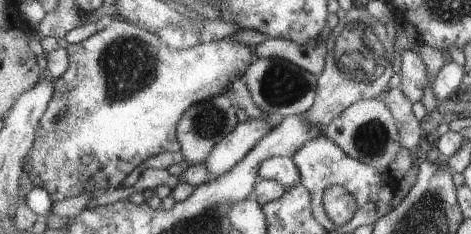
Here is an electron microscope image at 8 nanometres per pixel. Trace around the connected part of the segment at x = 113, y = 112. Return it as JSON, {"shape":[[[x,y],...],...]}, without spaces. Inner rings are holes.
{"shape":[[[114,17],[112,23],[104,30],[98,31],[89,39],[81,43],[72,43],[68,48],[71,56],[71,67],[62,78],[57,80],[57,92],[53,101],[50,103],[49,109],[42,117],[40,126],[37,130],[36,144],[31,150],[31,155],[28,163],[29,179],[35,187],[39,187],[48,191],[50,194],[50,204],[62,201],[65,198],[72,196],[72,186],[76,186],[83,177],[88,175],[93,180],[95,188],[100,188],[105,192],[106,188],[114,189],[116,186],[119,188],[123,184],[123,180],[128,175],[127,166],[140,165],[141,161],[145,158],[150,158],[161,152],[177,152],[183,150],[183,144],[179,136],[180,120],[187,115],[195,104],[203,103],[204,100],[210,100],[214,96],[221,94],[228,94],[232,88],[232,80],[236,80],[236,76],[245,75],[248,68],[254,64],[259,57],[256,56],[256,50],[252,46],[246,46],[244,43],[239,43],[233,38],[224,38],[223,40],[209,41],[207,44],[196,45],[194,48],[188,50],[171,50],[164,44],[164,38],[160,36],[160,31],[153,31],[147,29],[138,23],[132,23],[126,19]]]}

